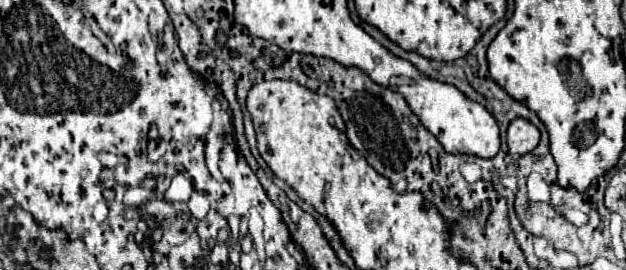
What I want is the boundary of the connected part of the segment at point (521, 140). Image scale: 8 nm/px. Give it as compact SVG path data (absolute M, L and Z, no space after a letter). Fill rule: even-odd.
M513 119L507 129L507 145L511 155L525 155L539 143L539 129L527 119Z

